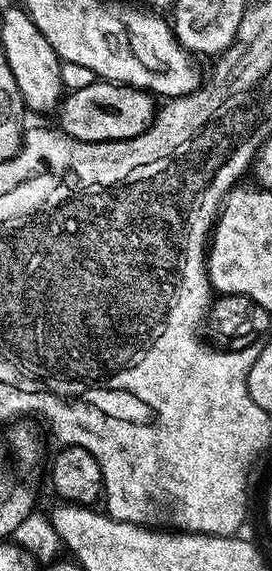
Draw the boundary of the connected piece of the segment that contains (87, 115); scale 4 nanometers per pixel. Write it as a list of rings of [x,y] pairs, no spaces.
[[[94,81],[83,85],[83,89],[68,92],[62,98],[59,108],[60,130],[66,135],[88,143],[110,143],[134,139],[153,124],[159,110],[153,104],[154,96],[146,90],[125,86],[119,83]]]

